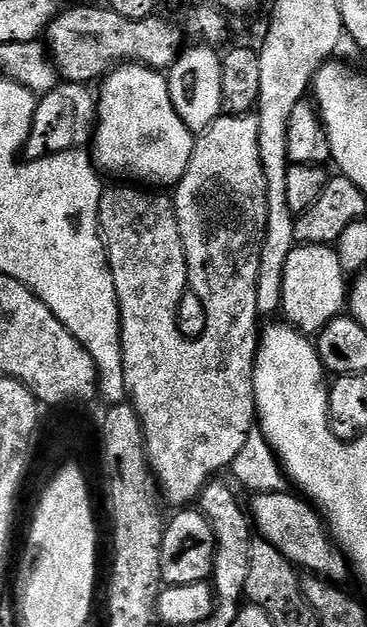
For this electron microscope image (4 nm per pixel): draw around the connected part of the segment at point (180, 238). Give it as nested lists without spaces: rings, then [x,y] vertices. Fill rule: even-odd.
[[[220,115],[207,129],[201,130],[195,140],[192,159],[188,163],[188,171],[173,186],[174,207],[170,198],[156,193],[140,191],[138,187],[119,185],[107,188],[101,197],[98,208],[98,228],[106,247],[106,258],[112,271],[112,279],[116,283],[118,305],[122,309],[122,358],[124,359],[124,379],[126,392],[134,410],[140,415],[144,435],[146,436],[146,454],[150,456],[150,469],[158,483],[165,504],[186,507],[197,502],[202,495],[202,488],[219,476],[218,473],[229,470],[236,454],[242,450],[248,435],[256,428],[256,406],[254,403],[254,360],[258,358],[260,344],[260,314],[256,303],[256,283],[259,279],[260,255],[266,238],[268,227],[268,183],[264,179],[264,167],[260,163],[260,135],[258,134],[257,116],[227,117]],[[182,260],[186,261],[189,290],[199,296],[207,312],[208,323],[204,334],[197,339],[187,339],[178,329],[178,308],[184,292],[182,286]]]

